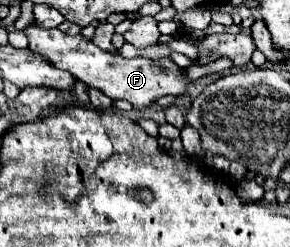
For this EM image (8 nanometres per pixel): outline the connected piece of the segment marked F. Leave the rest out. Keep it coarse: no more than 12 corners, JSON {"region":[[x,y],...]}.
{"region":[[29,23],[29,49],[137,109],[183,95],[167,57],[123,59],[83,35]]}

